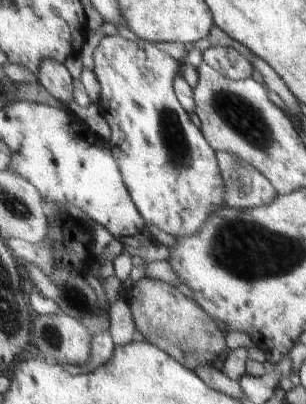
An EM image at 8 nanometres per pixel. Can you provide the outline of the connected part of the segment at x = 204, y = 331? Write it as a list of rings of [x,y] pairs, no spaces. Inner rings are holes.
[[[144,277],[132,285],[128,303],[137,330],[144,340],[164,350],[183,366],[195,370],[201,365],[214,365],[222,361],[221,353],[227,347],[226,333],[213,323],[205,309],[193,298],[183,295],[177,287],[159,279]]]

